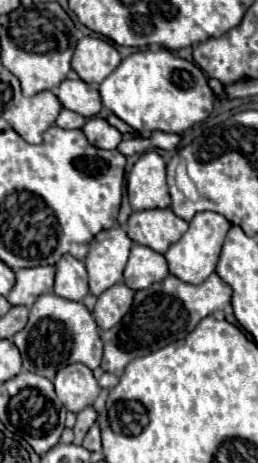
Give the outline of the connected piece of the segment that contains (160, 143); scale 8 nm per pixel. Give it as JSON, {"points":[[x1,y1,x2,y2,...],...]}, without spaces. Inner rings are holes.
{"points":[[157,131,157,149,175,149,181,141,181,135,177,133,163,133,163,131]]}

